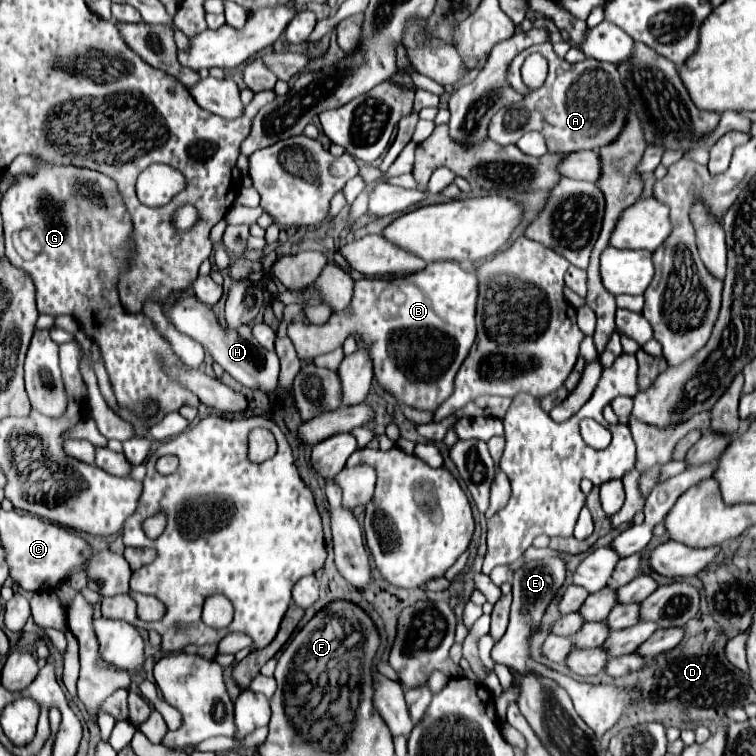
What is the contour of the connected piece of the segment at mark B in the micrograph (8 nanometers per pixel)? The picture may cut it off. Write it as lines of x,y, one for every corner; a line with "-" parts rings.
450,261
428,263
422,271
416,271
412,275
364,277
356,281
350,315
332,315
324,325
292,321
288,325
288,337
292,339
300,359
314,359
318,355
334,351
336,347
342,347
346,337
356,335
364,345
368,345
374,363
374,379
386,393
390,393
394,399
408,407
420,411
436,411
440,403
444,403
454,393
454,377
476,339
476,299
476,279
470,269

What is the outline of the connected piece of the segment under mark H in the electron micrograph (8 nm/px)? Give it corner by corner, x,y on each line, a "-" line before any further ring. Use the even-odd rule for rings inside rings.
180,295
180,301
176,301
174,305
168,305
168,315
174,323
174,327
196,339
198,343
202,343
204,349
210,351
212,359
226,371
230,373
238,383
242,383
248,389
260,389
264,393
274,393
276,385
278,385
278,373
280,373
280,363
278,363
278,355
274,351
266,351
264,347
260,347
260,343
252,337
252,327
240,327
230,331
228,327
222,327
216,319
216,315
212,313
210,307
202,305
202,301
198,301
192,295

